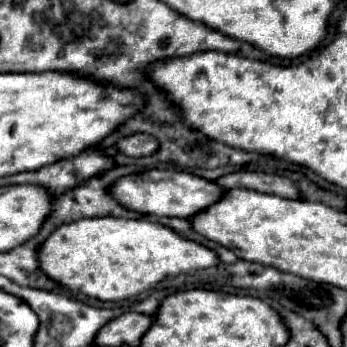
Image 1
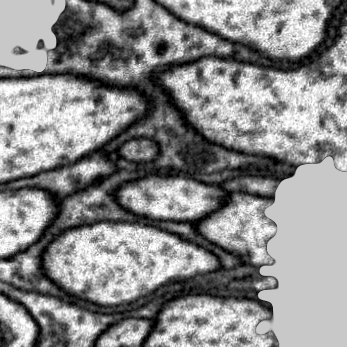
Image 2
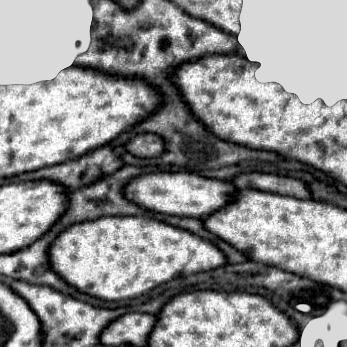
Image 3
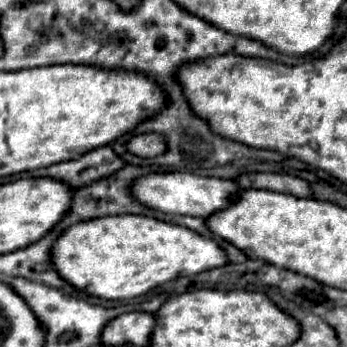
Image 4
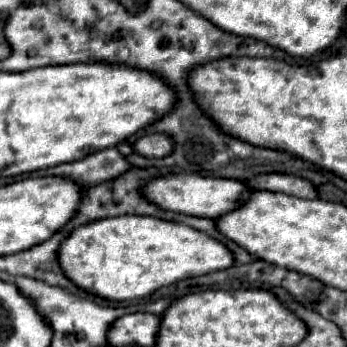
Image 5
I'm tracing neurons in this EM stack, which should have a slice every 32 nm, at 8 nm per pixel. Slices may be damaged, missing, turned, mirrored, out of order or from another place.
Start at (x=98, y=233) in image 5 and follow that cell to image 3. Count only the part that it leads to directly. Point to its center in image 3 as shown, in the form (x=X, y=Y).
(x=121, y=258)

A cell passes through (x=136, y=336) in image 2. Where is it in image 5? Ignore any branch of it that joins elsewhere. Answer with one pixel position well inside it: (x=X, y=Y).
(x=132, y=330)

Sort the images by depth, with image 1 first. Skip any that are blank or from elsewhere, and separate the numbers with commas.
1, 2, 3, 4, 5

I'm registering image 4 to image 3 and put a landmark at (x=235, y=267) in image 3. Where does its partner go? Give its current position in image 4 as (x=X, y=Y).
(x=232, y=266)

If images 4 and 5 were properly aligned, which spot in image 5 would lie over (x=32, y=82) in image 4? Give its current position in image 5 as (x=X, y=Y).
(x=35, y=83)

